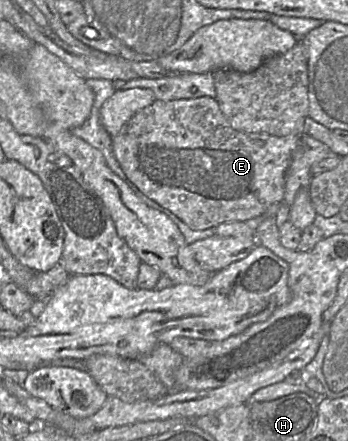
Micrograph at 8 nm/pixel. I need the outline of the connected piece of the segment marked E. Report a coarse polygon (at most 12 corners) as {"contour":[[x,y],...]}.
{"contour":[[155,100],[111,139],[192,230],[282,203],[301,135]]}

